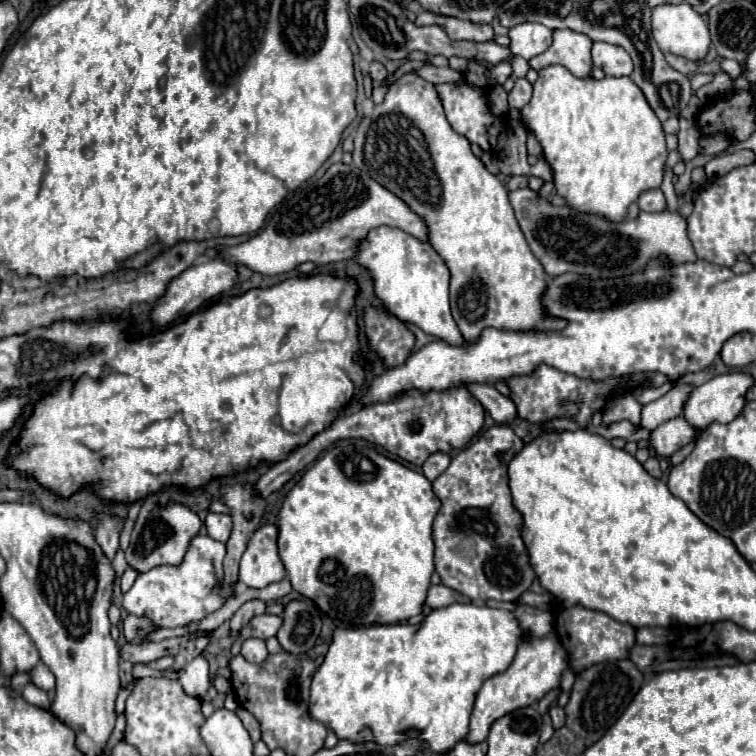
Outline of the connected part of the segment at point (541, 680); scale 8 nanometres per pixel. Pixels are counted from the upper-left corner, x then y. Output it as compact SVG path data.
M555 634L545 636L545 638L531 638L531 640L525 640L523 644L519 644L511 666L505 672L495 674L489 680L485 680L485 684L481 686L477 700L475 700L473 714L471 714L471 728L465 738L467 744L483 742L487 738L491 724L497 718L501 718L517 708L537 704L547 692L551 692L553 688L559 686L559 678L565 668L567 668L567 652Z

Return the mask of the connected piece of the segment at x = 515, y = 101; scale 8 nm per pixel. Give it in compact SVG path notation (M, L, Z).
M517 78L513 90L509 92L509 106L521 110L529 100L531 100L531 84L525 78Z

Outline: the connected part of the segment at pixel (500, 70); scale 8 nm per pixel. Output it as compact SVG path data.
M495 64L489 68L489 78L493 84L503 84L511 76L511 64Z

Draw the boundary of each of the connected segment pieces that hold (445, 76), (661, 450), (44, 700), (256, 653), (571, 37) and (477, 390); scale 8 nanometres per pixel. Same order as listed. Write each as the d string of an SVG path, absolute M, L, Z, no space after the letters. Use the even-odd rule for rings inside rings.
M423 64L419 68L415 68L415 74L421 76L423 80L431 82L431 84L441 84L441 82L457 82L463 78L461 72L451 70L451 68L437 68L437 66L429 66Z
M679 416L679 418L667 420L655 432L651 432L651 446L655 448L655 452L659 456L671 456L685 444L693 442L697 438L697 434L699 434L699 430L691 428L691 424L687 424L687 420L683 420L683 416Z
M27 684L25 688L23 688L23 694L21 694L29 704L33 704L33 706L39 706L39 708L45 708L45 710L49 710L49 706L51 706L51 702L49 702L49 698L47 698L47 692L43 692L41 688L35 688L33 684Z
M251 638L251 640L245 640L243 646L241 646L241 656L247 660L247 662L253 662L253 664L261 664L265 658L267 658L267 648L265 648L265 642L259 640L259 638Z
M553 30L553 44L539 56L529 60L533 70L549 64L561 64L571 74L585 78L591 74L591 46L593 42L575 30Z
M467 384L467 390L483 404L495 422L501 424L517 418L515 404L507 396L499 394L491 384Z

